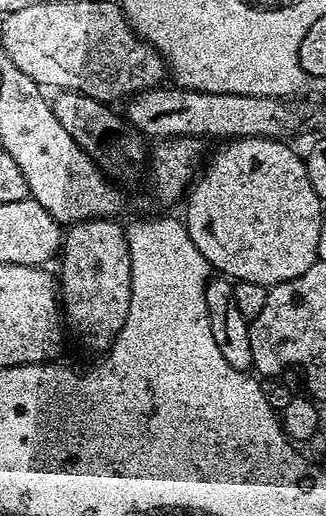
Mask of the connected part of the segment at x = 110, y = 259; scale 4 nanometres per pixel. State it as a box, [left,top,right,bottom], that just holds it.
[58,218,130,350]

